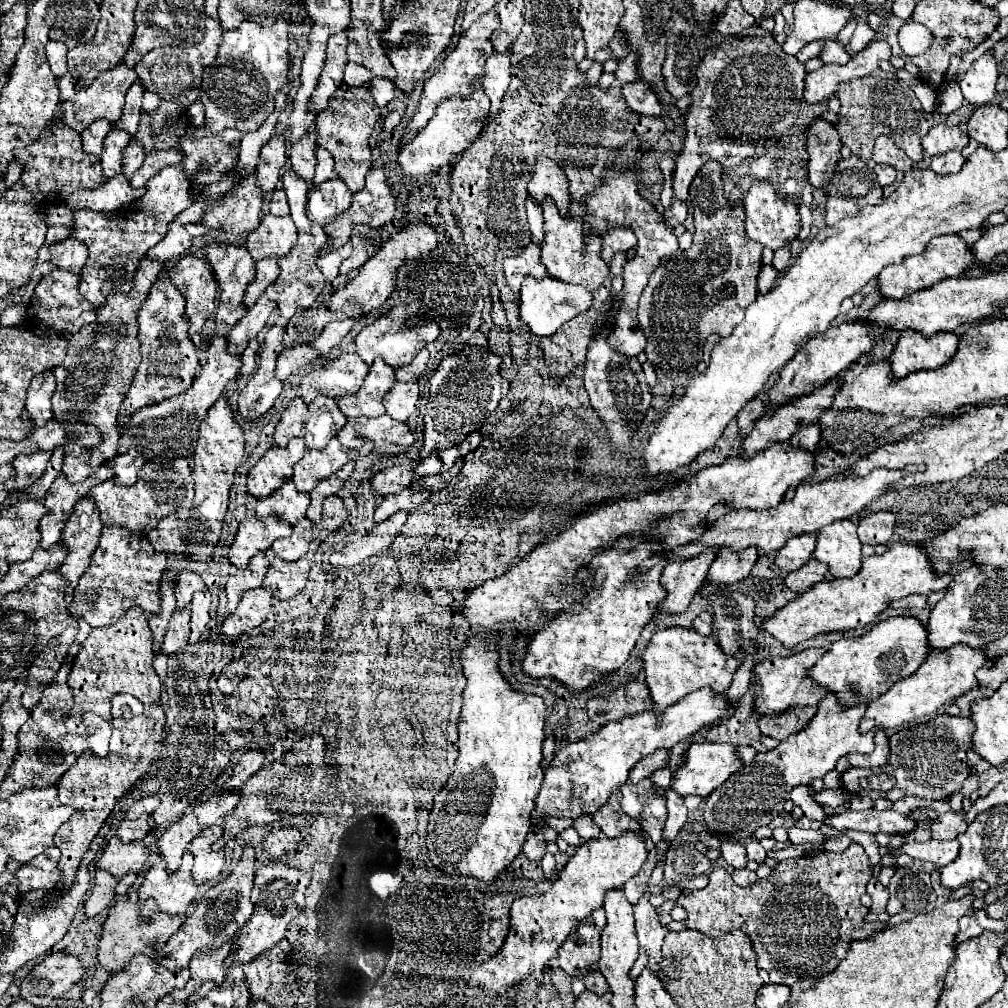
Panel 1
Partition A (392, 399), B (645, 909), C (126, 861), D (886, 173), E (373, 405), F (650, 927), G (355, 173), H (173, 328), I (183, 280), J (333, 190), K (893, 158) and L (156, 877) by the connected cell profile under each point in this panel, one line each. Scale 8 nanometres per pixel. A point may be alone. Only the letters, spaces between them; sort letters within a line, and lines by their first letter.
A
B F
C
D
E
G
H
I
J
K
L

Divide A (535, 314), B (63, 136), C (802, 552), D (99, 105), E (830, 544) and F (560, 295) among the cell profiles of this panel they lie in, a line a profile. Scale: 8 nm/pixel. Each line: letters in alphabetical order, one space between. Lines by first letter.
A F
B
C
D
E

